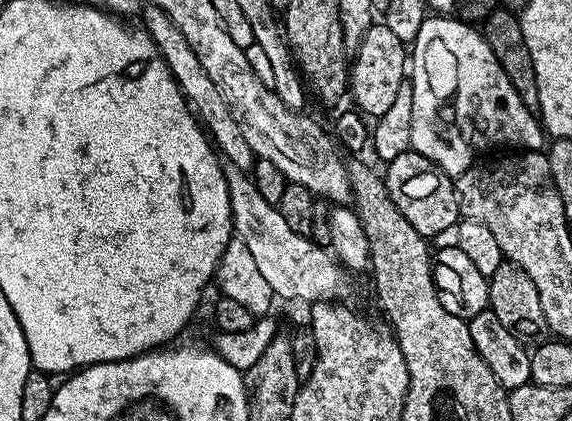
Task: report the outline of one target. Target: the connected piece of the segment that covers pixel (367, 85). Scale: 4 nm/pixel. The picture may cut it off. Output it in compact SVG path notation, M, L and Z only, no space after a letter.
M373 24L366 36L362 36L362 44L354 51L350 62L348 85L350 98L353 98L355 109L360 114L375 120L389 111L397 98L398 88L406 79L406 44L390 32L383 24Z

